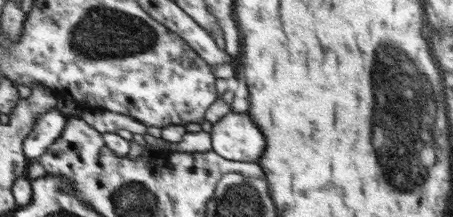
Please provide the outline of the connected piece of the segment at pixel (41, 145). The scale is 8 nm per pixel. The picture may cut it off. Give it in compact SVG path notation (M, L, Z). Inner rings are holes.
M61 107L52 109L40 117L35 131L26 140L25 149L32 162L38 161L63 136L69 117L60 110Z

